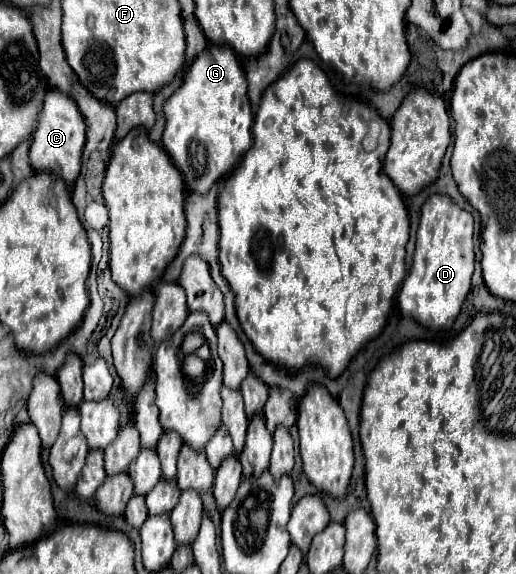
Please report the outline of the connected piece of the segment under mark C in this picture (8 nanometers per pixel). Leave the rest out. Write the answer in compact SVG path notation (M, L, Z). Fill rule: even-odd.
M56 89L46 91L44 107L38 113L38 125L32 135L32 145L30 145L30 163L36 171L52 171L60 175L68 185L72 185L80 173L82 165L82 147L86 141L86 125L84 117L80 115L80 109L68 95Z

